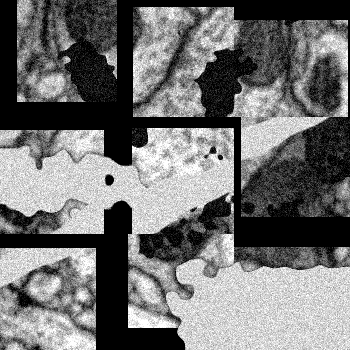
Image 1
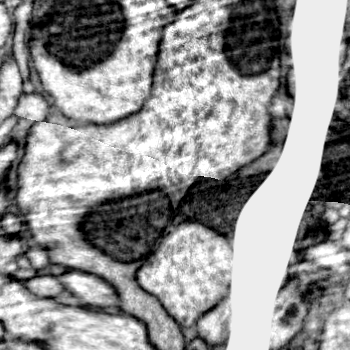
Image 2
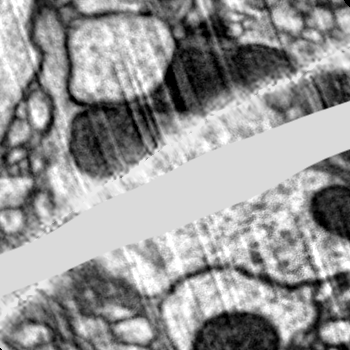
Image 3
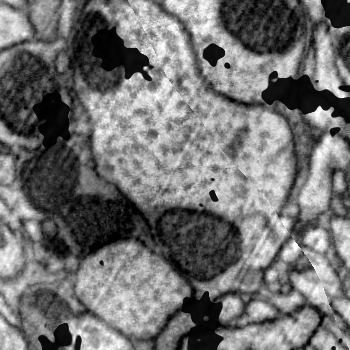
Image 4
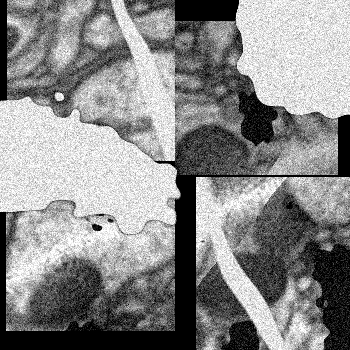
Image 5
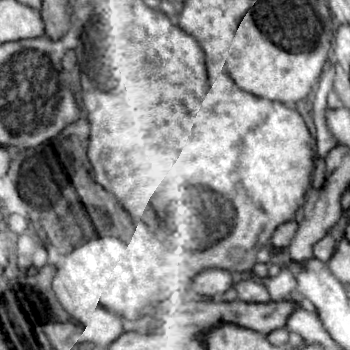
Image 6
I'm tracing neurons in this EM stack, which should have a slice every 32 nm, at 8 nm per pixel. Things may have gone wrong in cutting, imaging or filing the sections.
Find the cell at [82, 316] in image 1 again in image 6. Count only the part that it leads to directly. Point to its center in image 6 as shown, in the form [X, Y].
[250, 290]

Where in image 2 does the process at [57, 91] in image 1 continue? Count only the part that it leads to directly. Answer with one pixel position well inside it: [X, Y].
[31, 111]

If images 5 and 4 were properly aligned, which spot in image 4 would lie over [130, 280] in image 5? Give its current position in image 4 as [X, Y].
[91, 120]

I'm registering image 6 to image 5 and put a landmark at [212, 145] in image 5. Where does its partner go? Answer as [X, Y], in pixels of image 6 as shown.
[214, 226]

